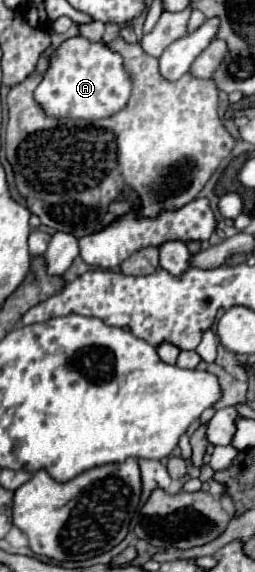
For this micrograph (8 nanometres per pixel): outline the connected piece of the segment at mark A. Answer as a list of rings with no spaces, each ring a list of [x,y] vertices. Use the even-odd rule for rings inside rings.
[[[75,35],[49,53],[49,65],[33,97],[47,117],[97,121],[121,111],[131,97],[131,87],[131,75],[117,51],[103,41],[89,41],[83,35]]]

